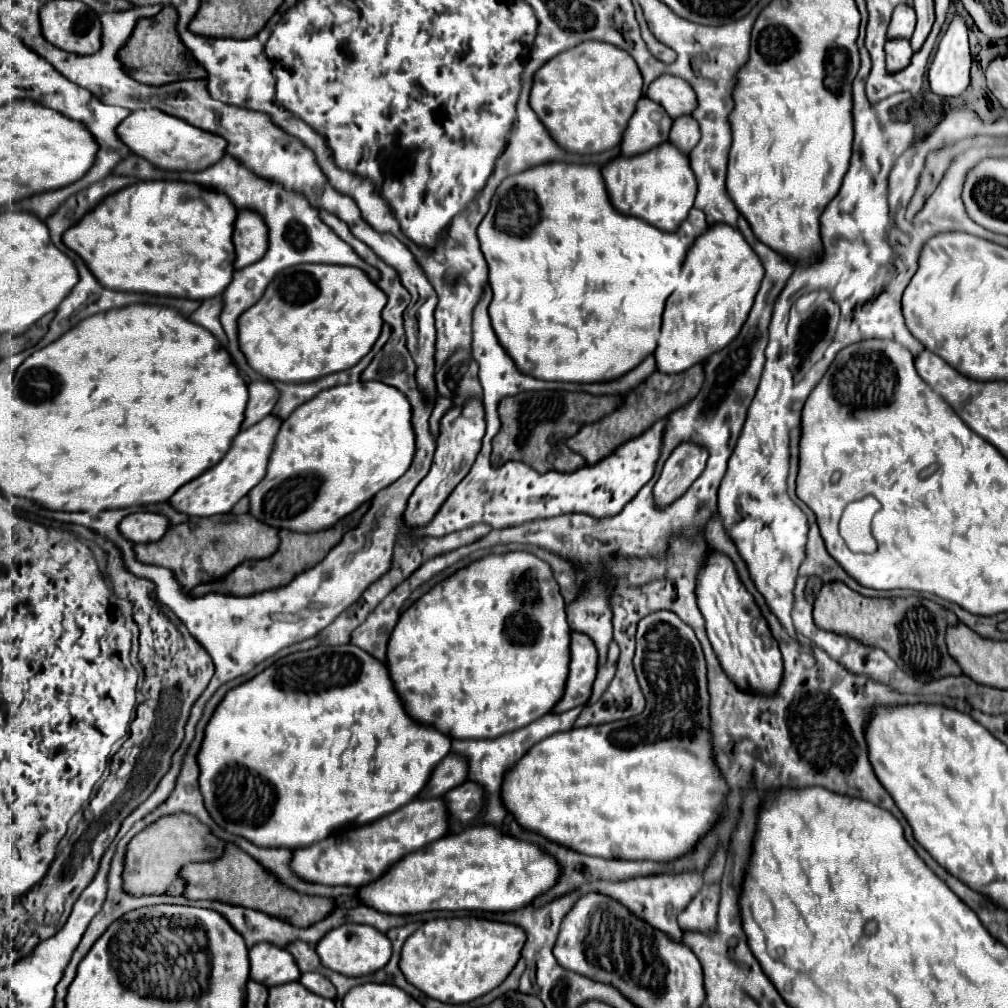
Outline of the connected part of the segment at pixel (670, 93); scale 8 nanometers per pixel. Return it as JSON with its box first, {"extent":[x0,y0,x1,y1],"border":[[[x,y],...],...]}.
{"extent":[647,74,697,120],"border":[[[669,74],[657,78],[649,86],[647,98],[661,104],[673,120],[685,114],[693,114],[693,110],[697,108],[697,94],[693,92],[693,88],[683,78]]]}

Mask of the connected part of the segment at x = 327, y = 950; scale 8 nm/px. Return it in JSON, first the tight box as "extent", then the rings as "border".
{"extent":[315,924,391,976],"border":[[[341,924],[339,928],[333,928],[319,944],[315,946],[315,952],[319,954],[323,966],[347,974],[347,976],[363,976],[371,974],[379,968],[383,968],[389,958],[391,958],[391,942],[389,938],[379,932],[373,926],[363,926],[363,924]]]}

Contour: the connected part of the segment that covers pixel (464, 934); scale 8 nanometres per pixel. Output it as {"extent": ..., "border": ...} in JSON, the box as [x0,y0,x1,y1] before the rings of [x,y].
{"extent":[399,916,525,1004],"border":[[[477,916],[439,918],[425,922],[405,940],[399,970],[427,998],[463,1004],[497,988],[517,964],[523,944],[525,932],[513,924]]]}

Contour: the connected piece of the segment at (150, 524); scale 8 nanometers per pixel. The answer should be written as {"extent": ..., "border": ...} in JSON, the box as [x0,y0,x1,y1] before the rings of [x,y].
{"extent":[119,512,169,544],"border":[[[135,512],[121,520],[119,530],[129,542],[137,544],[137,542],[157,542],[165,534],[167,526],[169,522],[161,514]]]}

